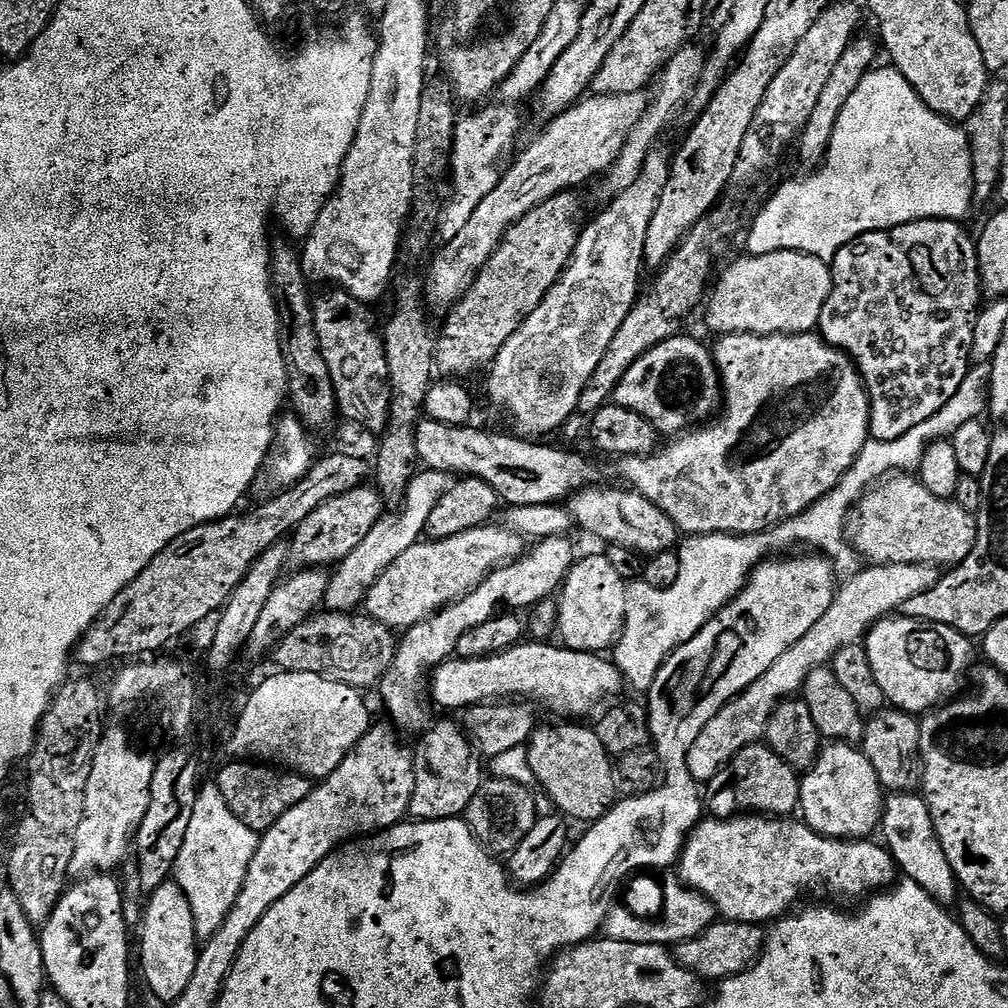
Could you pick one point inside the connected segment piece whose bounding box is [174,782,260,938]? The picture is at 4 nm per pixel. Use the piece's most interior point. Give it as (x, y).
(219, 847)

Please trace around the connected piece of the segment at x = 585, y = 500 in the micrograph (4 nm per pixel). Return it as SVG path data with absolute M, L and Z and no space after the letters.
M589 486L575 493L567 501L566 509L572 515L575 527L605 540L605 545L622 546L634 550L641 557L651 558L663 552L671 552L677 547L678 529L668 515L654 506L645 496L627 487L600 488Z

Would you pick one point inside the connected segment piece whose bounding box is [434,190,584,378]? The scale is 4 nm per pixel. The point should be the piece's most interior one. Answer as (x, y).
(532, 256)

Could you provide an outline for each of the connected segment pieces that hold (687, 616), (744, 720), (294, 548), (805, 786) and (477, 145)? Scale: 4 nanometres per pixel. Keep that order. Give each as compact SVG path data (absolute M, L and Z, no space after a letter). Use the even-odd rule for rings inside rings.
M991 363L972 364L962 386L958 386L958 394L954 394L954 398L950 398L950 402L946 402L946 406L942 406L938 414L930 414L926 422L918 422L914 430L906 430L902 438L869 439L852 463L851 470L838 482L838 486L834 486L830 494L814 502L814 506L792 520L753 536L727 536L721 532L709 536L688 536L685 544L683 541L678 548L681 569L674 586L669 589L655 589L643 582L629 583L624 628L614 645L614 663L624 675L625 685L640 694L647 693L658 670L667 662L668 655L690 642L690 638L694 638L694 634L698 634L702 626L709 624L747 585L749 576L759 564L777 554L787 553L784 552L787 548L805 544L808 547L805 549L823 554L837 569L855 569L858 557L846 539L846 521L857 500L864 495L866 486L889 474L915 473L930 444L936 440L951 438L958 426L977 419L980 411L989 407L991 378Z
M873 564L862 568L852 574L857 574L857 576L850 577L845 584L843 581L837 587L836 597L832 600L830 610L826 610L826 614L822 614L819 622L803 638L798 638L798 642L794 642L794 646L790 646L790 650L786 650L786 654L782 654L782 658L778 658L778 662L774 662L774 666L770 666L770 670L766 670L766 674L762 674L762 678L758 678L758 682L751 684L742 695L735 696L726 706L722 706L722 710L718 710L718 714L714 714L714 718L710 718L710 722L706 722L702 734L698 734L698 742L694 742L688 755L688 769L697 782L715 781L717 774L743 748L761 743L764 740L764 731L770 722L774 709L784 700L795 697L803 689L810 673L816 668L831 665L832 659L836 657L838 650L842 650L842 646L850 646L863 641L872 625L899 613L904 604L910 602L910 598L914 598L918 594L926 594L926 590L933 588L942 575L941 569L934 564Z
M361 486L322 502L322 506L318 506L318 510L314 510L314 514L310 514L310 518L306 518L306 522L302 522L295 532L291 533L288 544L291 567L296 570L328 570L339 564L348 557L350 550L354 550L354 546L358 546L358 542L362 542L362 538L366 538L366 534L370 534L370 530L374 530L385 506L379 491L372 486Z
M843 742L821 747L820 757L800 780L799 811L804 812L803 823L831 840L851 842L871 837L871 832L879 829L885 799L885 789L881 788L878 774L874 774L874 766L870 766L863 751Z
M488 108L477 116L468 116L459 121L456 126L456 136L452 140L450 153L450 181L452 180L452 201L443 205L438 236L441 241L447 242L470 222L470 214L478 210L478 202L498 186L502 175L501 169L496 169L500 159L512 148L520 128L512 124L512 116L504 108Z

